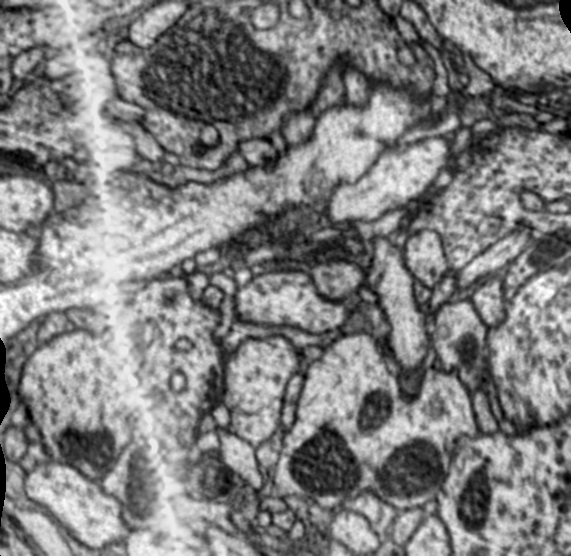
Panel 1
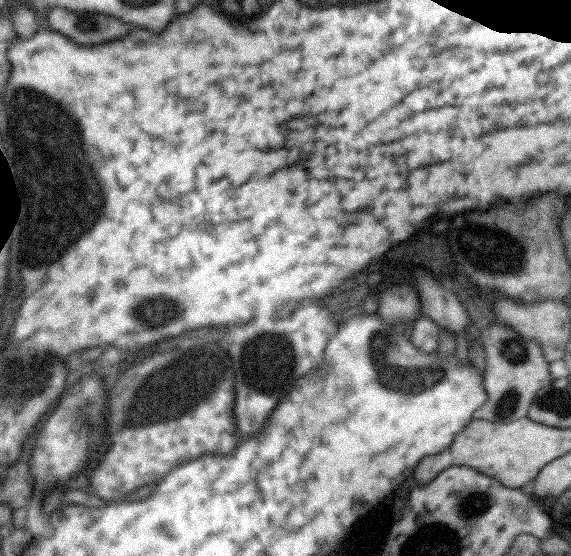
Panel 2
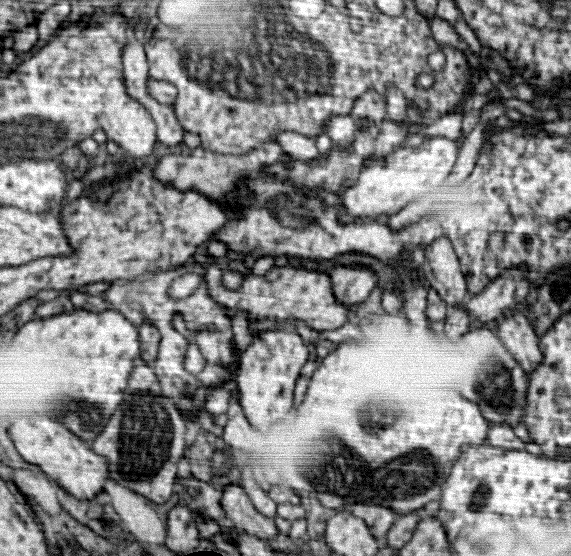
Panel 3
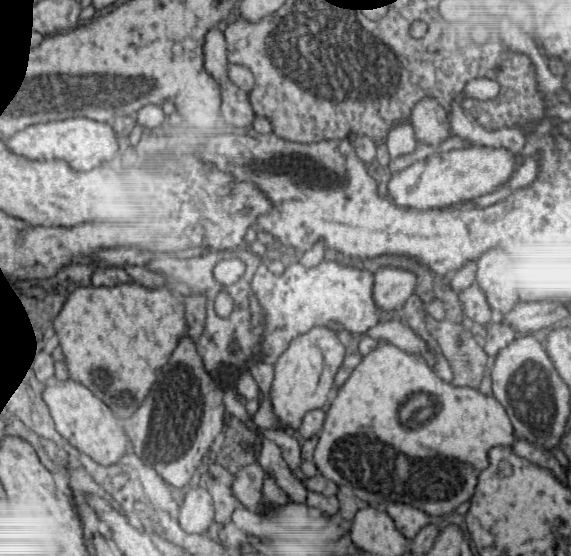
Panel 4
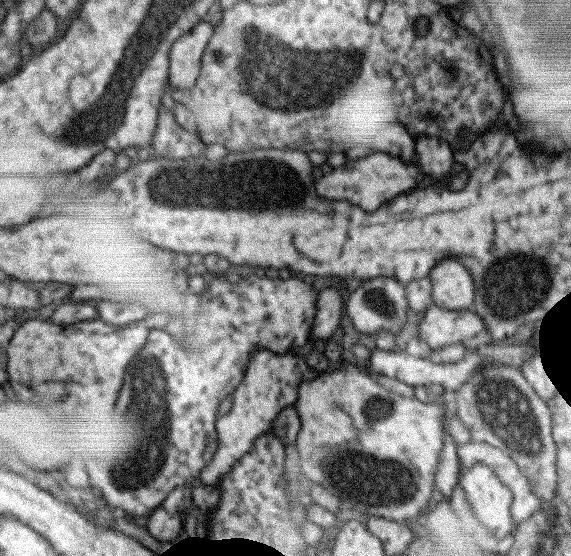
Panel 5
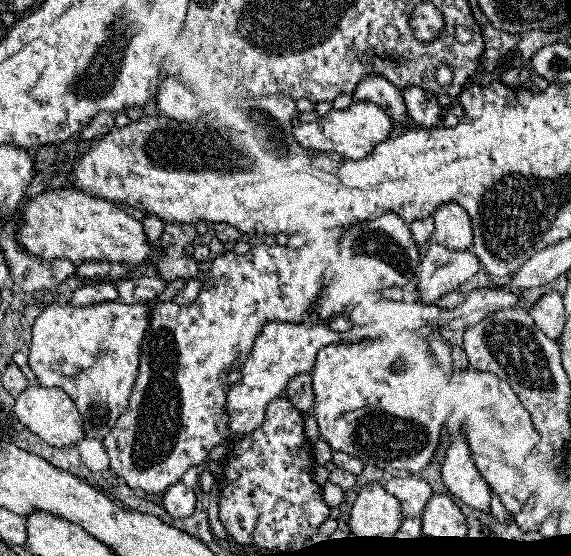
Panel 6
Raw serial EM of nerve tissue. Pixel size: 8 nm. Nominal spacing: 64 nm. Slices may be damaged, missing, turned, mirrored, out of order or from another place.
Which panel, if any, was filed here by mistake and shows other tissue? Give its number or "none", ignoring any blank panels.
2

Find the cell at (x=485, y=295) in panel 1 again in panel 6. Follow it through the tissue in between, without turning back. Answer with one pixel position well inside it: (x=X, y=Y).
(x=549, y=313)

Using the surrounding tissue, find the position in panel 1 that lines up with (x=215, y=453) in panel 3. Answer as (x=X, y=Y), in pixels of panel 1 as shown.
(x=208, y=473)

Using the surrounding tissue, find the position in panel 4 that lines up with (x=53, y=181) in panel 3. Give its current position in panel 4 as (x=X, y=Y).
(x=109, y=137)

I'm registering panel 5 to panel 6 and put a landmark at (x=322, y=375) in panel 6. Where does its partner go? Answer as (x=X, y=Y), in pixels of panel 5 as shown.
(x=306, y=409)

